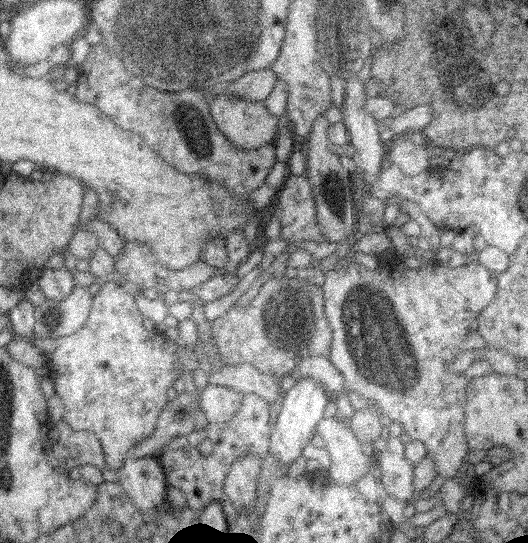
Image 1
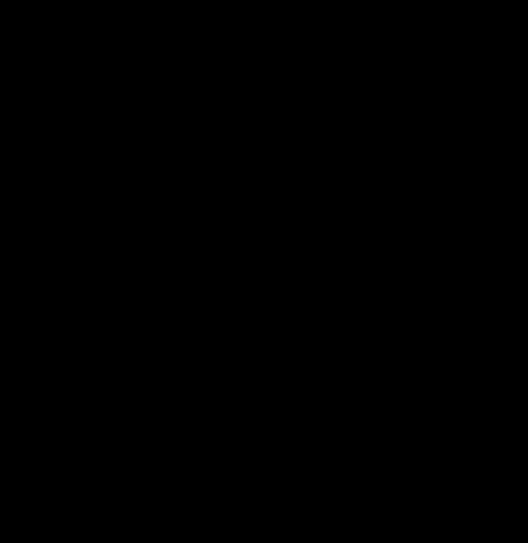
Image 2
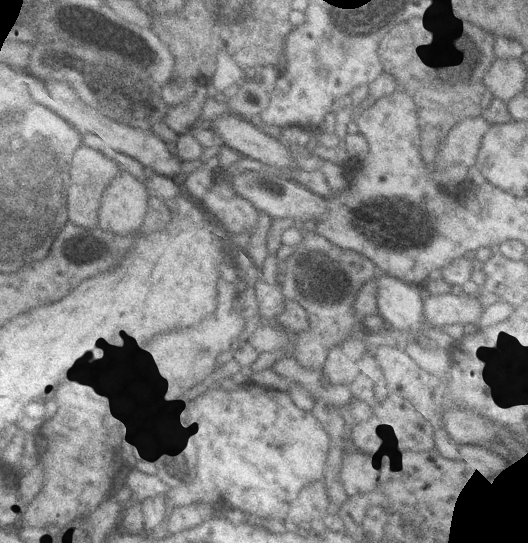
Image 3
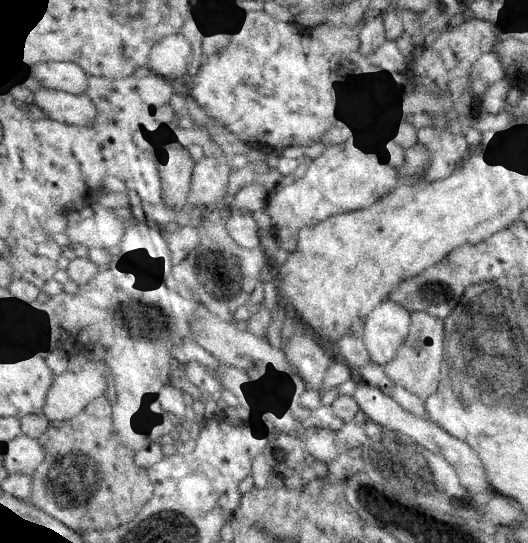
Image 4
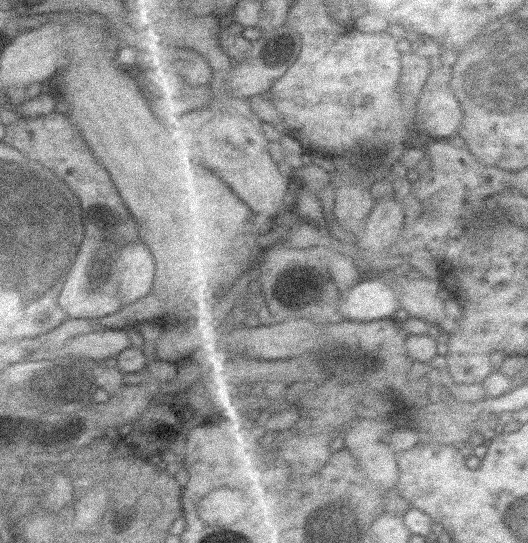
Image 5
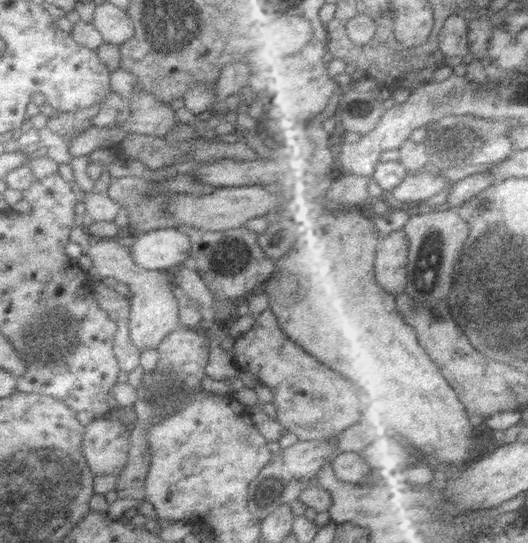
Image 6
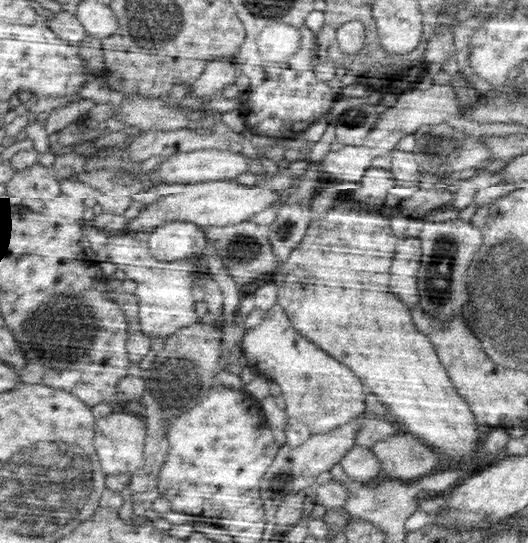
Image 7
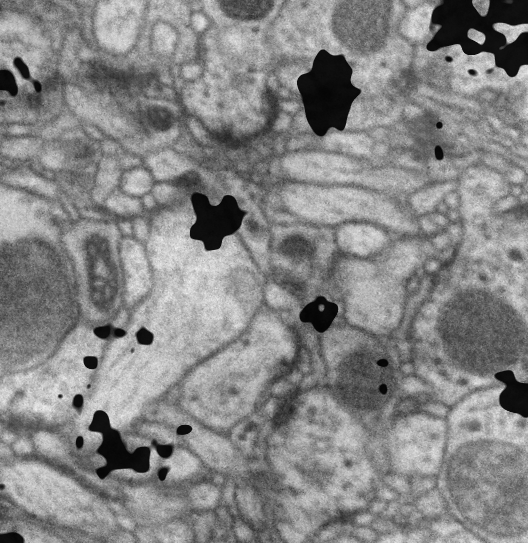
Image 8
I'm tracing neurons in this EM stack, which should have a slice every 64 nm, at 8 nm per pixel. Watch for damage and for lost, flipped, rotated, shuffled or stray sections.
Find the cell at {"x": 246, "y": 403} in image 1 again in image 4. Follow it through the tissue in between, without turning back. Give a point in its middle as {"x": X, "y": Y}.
{"x": 43, "y": 169}

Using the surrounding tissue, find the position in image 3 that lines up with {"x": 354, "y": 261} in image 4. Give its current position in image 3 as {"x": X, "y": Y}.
{"x": 161, "y": 278}

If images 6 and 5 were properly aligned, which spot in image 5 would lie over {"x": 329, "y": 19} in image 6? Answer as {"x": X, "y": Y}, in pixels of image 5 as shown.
{"x": 179, "y": 519}

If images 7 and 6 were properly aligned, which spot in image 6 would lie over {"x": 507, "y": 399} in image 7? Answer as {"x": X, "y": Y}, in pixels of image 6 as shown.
{"x": 492, "y": 391}

